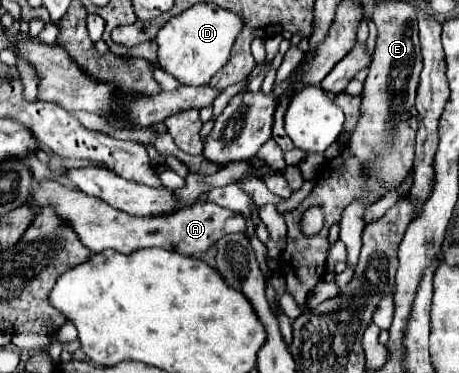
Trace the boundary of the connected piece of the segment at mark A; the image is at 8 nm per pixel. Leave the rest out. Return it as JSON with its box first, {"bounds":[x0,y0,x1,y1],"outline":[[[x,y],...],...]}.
{"bounds":[30,179,246,255],"outline":[[[44,179],[38,183],[36,191],[32,193],[30,205],[36,207],[36,211],[42,211],[46,205],[52,205],[56,209],[56,213],[74,227],[80,241],[92,253],[102,253],[106,249],[114,249],[122,255],[130,255],[144,247],[172,249],[182,255],[206,253],[210,247],[216,245],[216,241],[222,235],[242,233],[246,227],[246,219],[242,219],[240,215],[234,215],[232,211],[226,211],[218,205],[212,205],[208,201],[198,201],[192,207],[184,207],[170,217],[136,217],[136,215],[128,215],[124,211],[110,207],[108,203],[104,203],[98,197],[68,189],[66,185],[52,181],[52,179]]]}

